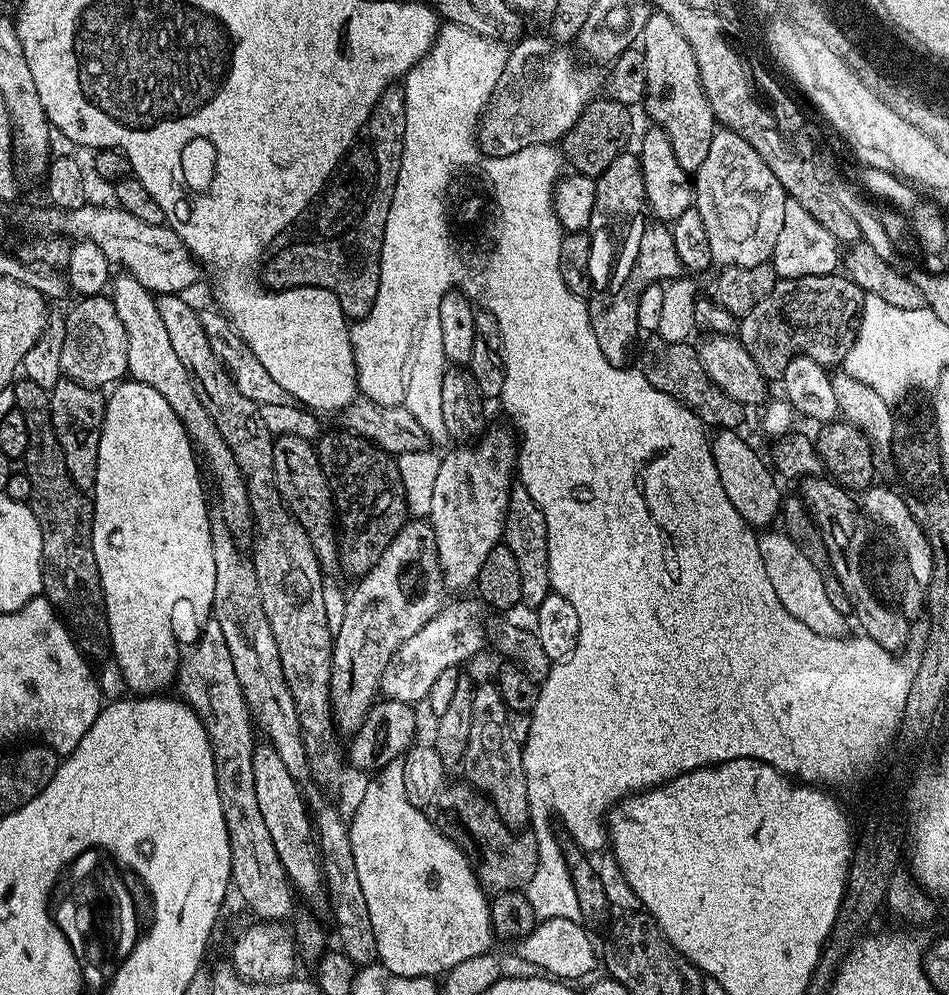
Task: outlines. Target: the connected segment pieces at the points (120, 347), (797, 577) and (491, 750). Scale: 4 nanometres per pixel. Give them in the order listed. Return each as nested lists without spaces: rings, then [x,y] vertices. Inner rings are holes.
[[[104,294],[85,296],[77,301],[64,316],[66,342],[62,344],[63,375],[97,390],[103,389],[103,384],[112,386],[123,381],[128,370],[128,335],[115,305]]]
[[[772,531],[761,533],[757,540],[759,554],[766,566],[766,574],[769,575],[770,584],[773,586],[778,600],[782,602],[782,606],[785,606],[794,617],[805,622],[814,633],[822,634],[823,637],[843,637],[848,630],[846,629],[848,618],[844,612],[835,609],[829,595],[826,594],[824,576],[786,532]]]
[[[481,683],[474,694],[473,722],[462,768],[468,771],[467,783],[479,788],[492,801],[509,826],[524,826],[520,824],[526,823],[530,817],[524,750],[521,741],[514,738],[510,709],[495,683]]]

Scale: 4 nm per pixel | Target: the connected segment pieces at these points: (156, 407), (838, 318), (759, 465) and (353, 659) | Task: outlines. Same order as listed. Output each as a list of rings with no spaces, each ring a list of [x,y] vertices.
[[[131,378],[117,383],[111,392],[104,406],[104,425],[98,442],[98,474],[92,500],[92,549],[94,558],[100,563],[100,581],[110,626],[110,652],[114,662],[119,665],[124,674],[124,683],[131,691],[133,688],[133,693],[160,694],[167,689],[164,687],[168,683],[172,684],[177,679],[177,672],[180,669],[182,649],[180,650],[176,632],[172,629],[172,619],[175,618],[180,604],[197,604],[198,607],[208,610],[214,602],[216,571],[212,549],[212,516],[210,511],[208,512],[208,500],[204,497],[204,484],[200,481],[201,465],[198,463],[197,449],[192,443],[192,437],[184,428],[184,423],[178,418],[178,414],[174,414],[170,402],[166,402],[166,398],[162,398],[162,394],[154,390],[154,386],[146,386]]]
[[[840,272],[804,276],[802,279],[781,277],[777,279],[774,290],[741,317],[737,337],[768,380],[781,379],[786,366],[799,355],[810,356],[824,367],[836,368],[843,365],[846,354],[853,348],[856,321],[863,309],[865,295],[850,276]]]
[[[720,430],[715,433],[711,441],[714,466],[726,490],[726,498],[734,502],[734,510],[738,510],[738,514],[742,514],[744,521],[752,525],[753,529],[764,530],[771,525],[768,523],[775,516],[777,519],[781,515],[782,495],[780,496],[780,488],[776,485],[777,477],[773,469],[766,460],[764,465],[763,458],[740,435],[741,433],[736,430]]]
[[[380,560],[362,576],[355,584],[342,624],[336,632],[333,649],[332,649],[332,672],[331,672],[331,702],[333,708],[333,720],[336,727],[341,733],[351,734],[358,731],[362,722],[368,716],[369,710],[377,701],[381,687],[381,678],[384,676],[386,669],[395,660],[396,654],[402,645],[410,638],[417,634],[430,620],[430,614],[436,617],[436,602],[424,600],[422,606],[404,606],[404,596],[402,592],[396,590],[397,580],[380,580],[384,576],[384,568],[380,568]]]

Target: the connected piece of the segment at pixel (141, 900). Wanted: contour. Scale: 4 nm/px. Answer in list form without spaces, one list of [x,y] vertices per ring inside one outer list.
[[[88,840],[85,845],[79,846],[79,851],[69,861],[56,868],[54,886],[45,893],[44,901],[45,915],[49,915],[50,922],[61,932],[65,943],[76,946],[76,950],[86,956],[75,960],[75,964],[92,976],[100,973],[113,977],[123,972],[122,950],[134,950],[140,937],[151,933],[155,892],[147,885],[141,872],[131,868],[127,861],[114,858],[105,844],[96,840]]]

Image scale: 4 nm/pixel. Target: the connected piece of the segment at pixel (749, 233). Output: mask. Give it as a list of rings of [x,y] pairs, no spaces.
[[[729,128],[717,130],[706,162],[694,173],[694,207],[702,214],[702,226],[706,226],[713,265],[765,263],[778,242],[778,230],[782,230],[785,199],[783,186],[770,166],[762,162],[758,150]]]

